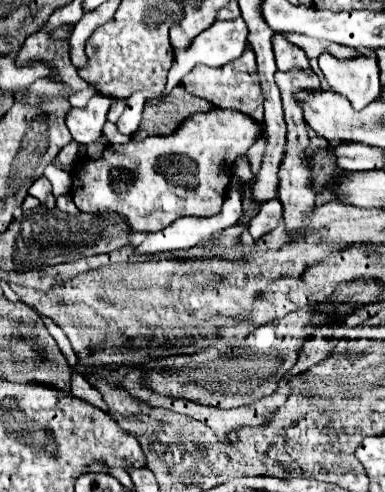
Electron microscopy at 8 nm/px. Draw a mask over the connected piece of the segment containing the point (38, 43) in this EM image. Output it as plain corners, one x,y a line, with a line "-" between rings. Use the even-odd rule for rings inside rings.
42,30
34,32
24,40
16,58
46,60
48,64
54,64
54,68
58,68
56,80
70,84
74,90
83,90
88,86
88,83
78,76
78,70
70,62
70,38
54,40
52,32
42,32
-
78,84
84,84
84,86
78,86

